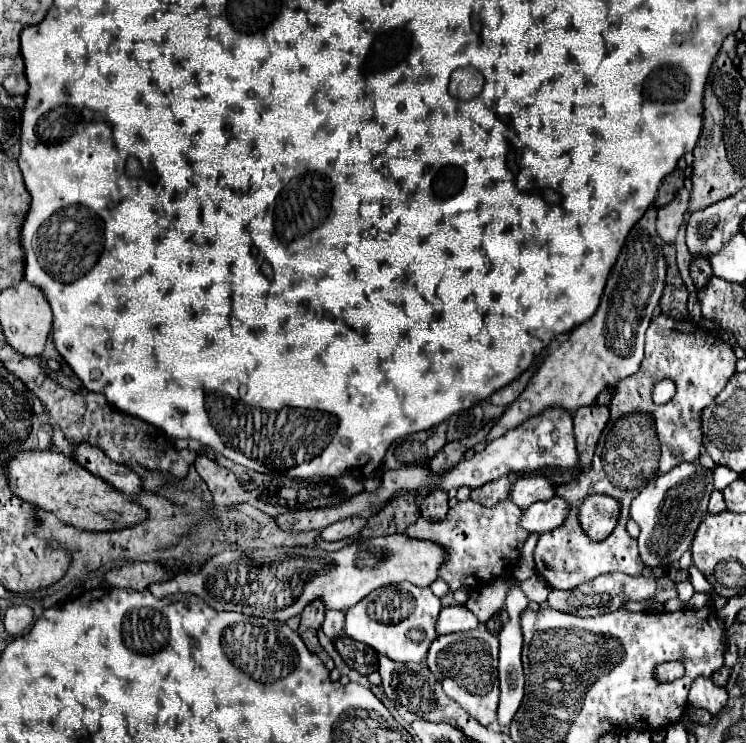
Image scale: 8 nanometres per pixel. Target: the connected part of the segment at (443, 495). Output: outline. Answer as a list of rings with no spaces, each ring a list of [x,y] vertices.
[[[430,491],[430,495],[420,505],[420,515],[428,521],[440,521],[448,513],[448,493],[446,491]]]

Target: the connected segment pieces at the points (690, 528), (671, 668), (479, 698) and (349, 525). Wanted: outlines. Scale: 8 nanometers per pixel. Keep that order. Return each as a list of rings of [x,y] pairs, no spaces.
[[[682,463],[672,471],[652,479],[630,505],[630,517],[640,527],[640,557],[648,567],[676,563],[690,549],[694,533],[708,515],[708,499],[712,493],[712,471],[700,463]]]
[[[678,661],[662,663],[662,665],[660,665],[660,667],[656,667],[656,671],[654,671],[654,675],[658,675],[658,677],[656,677],[656,681],[661,683],[674,681],[675,679],[683,677],[684,674],[684,665],[682,665],[682,663],[678,663]]]
[[[486,627],[440,635],[432,641],[428,649],[428,667],[440,681],[444,693],[452,697],[464,711],[468,711],[480,725],[488,727],[496,721],[498,707],[498,637],[492,635]]]
[[[348,517],[348,519],[344,519],[344,521],[334,523],[332,527],[326,527],[326,529],[320,533],[320,537],[322,537],[324,541],[342,541],[342,539],[346,539],[346,537],[352,537],[352,535],[360,533],[360,531],[364,529],[364,525],[366,525],[366,519],[364,519],[364,517]]]

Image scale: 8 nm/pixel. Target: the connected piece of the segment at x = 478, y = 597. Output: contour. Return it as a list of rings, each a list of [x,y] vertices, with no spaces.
[[[494,579],[492,583],[474,589],[468,597],[466,607],[480,619],[480,623],[486,623],[494,613],[498,613],[504,607],[504,599],[510,587],[512,579]]]

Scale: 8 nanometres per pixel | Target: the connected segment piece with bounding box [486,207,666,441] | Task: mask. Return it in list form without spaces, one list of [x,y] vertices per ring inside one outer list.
[[[650,207],[646,215],[632,227],[622,253],[610,271],[600,307],[594,317],[572,329],[568,339],[544,359],[520,397],[498,419],[486,441],[498,439],[506,431],[516,429],[520,423],[550,407],[560,407],[568,413],[574,413],[580,407],[594,405],[602,391],[614,389],[620,379],[626,379],[640,369],[644,357],[644,333],[664,289],[666,259],[662,247],[664,243],[656,233],[656,207]]]

